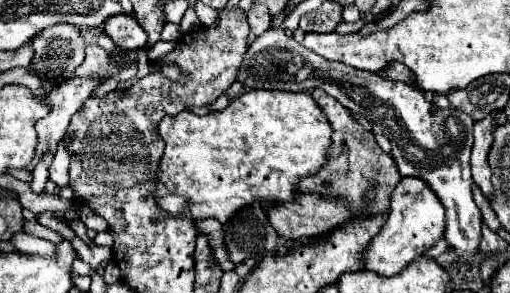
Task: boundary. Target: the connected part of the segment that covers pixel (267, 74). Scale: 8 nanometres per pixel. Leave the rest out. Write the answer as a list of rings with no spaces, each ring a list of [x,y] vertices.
[[[284,27],[268,29],[252,43],[252,47],[244,55],[244,63],[240,67],[238,81],[244,83],[248,89],[280,89],[280,91],[304,91],[304,93],[310,93],[314,89],[322,89],[330,97],[336,97],[338,101],[342,101],[342,105],[346,109],[350,109],[352,113],[366,117],[374,127],[372,133],[382,133],[390,139],[390,143],[392,143],[390,155],[396,161],[400,173],[404,177],[422,179],[436,193],[436,197],[440,199],[440,203],[444,205],[444,211],[446,211],[444,239],[448,241],[450,249],[460,257],[460,261],[464,261],[464,263],[472,261],[474,253],[478,251],[480,239],[482,239],[482,215],[472,199],[472,173],[470,173],[472,143],[468,143],[468,115],[466,113],[452,109],[452,107],[450,109],[436,109],[430,101],[426,101],[426,95],[420,89],[414,89],[412,85],[408,85],[404,81],[384,79],[378,73],[368,73],[368,71],[348,67],[344,63],[328,61],[328,59],[316,55],[314,51],[306,49],[302,43],[296,43],[292,37],[288,37],[284,33]]]

